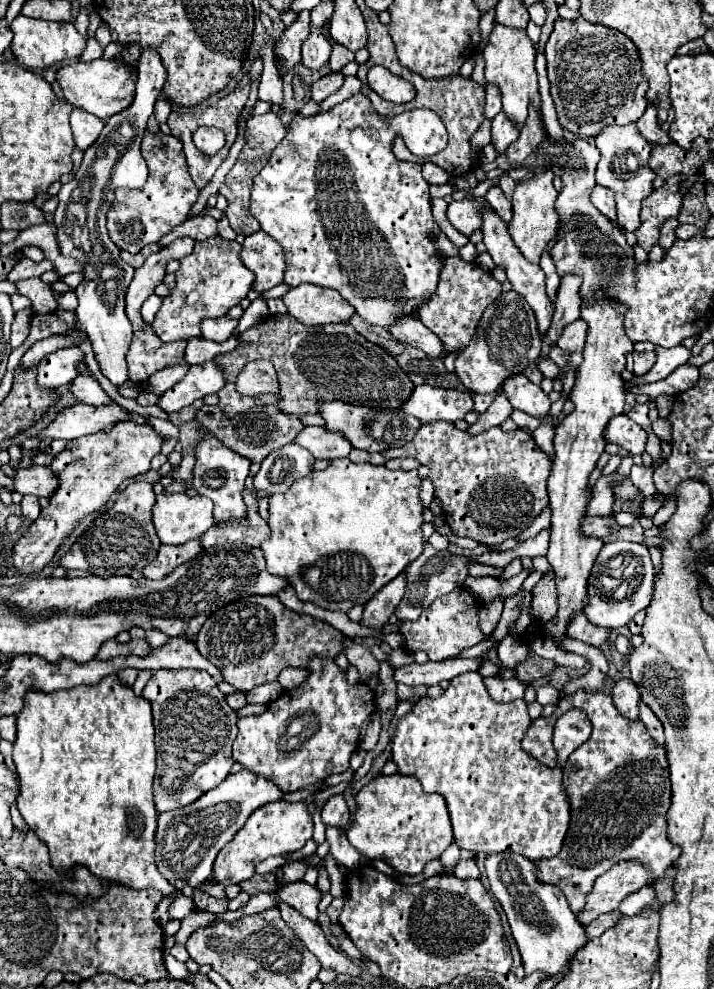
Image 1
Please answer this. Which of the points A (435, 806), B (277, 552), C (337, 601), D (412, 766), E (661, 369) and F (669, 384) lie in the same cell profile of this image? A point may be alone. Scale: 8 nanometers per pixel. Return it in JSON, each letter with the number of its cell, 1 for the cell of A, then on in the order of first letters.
{"A":1,"B":2,"C":2,"D":3,"E":4,"F":5}

